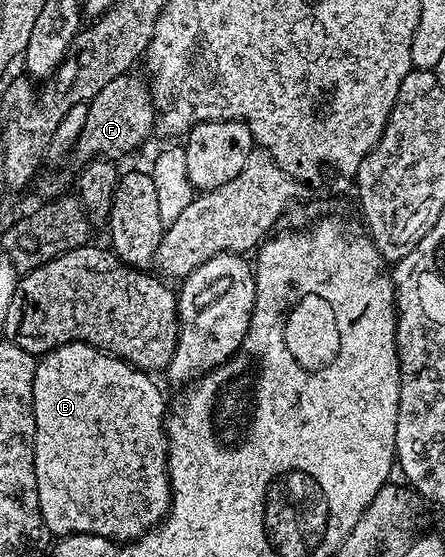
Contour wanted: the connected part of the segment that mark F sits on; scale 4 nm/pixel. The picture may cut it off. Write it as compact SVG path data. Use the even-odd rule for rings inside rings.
M126 73L115 77L111 85L103 85L94 99L88 102L87 121L84 122L82 131L74 144L71 155L78 159L78 164L84 165L91 159L104 157L110 161L121 161L124 155L132 153L136 147L141 147L149 139L149 134L155 131L155 112L153 99L149 96L149 84L144 78L141 79L137 73Z

